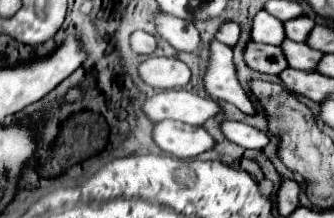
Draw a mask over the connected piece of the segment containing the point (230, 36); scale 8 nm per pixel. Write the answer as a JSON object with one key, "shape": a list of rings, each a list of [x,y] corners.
{"shape":[[[224,21],[222,25],[220,25],[220,29],[216,31],[216,39],[220,39],[224,45],[228,45],[228,47],[232,47],[236,41],[238,41],[238,35],[240,35],[240,29],[236,27],[236,23],[232,23],[232,21]]]}

